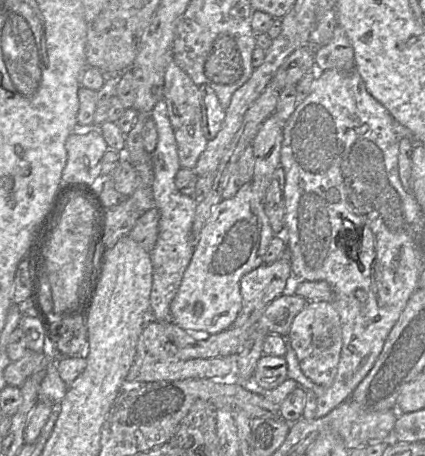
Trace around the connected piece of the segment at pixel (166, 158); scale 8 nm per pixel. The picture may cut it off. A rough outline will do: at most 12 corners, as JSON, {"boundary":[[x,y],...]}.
{"boundary":[[164,99],[150,113],[160,219],[149,320],[172,322],[170,304],[194,252],[198,203],[180,193],[177,141]]}

